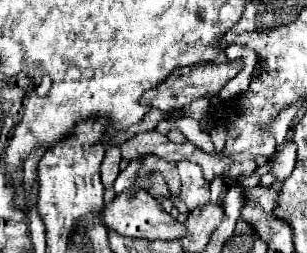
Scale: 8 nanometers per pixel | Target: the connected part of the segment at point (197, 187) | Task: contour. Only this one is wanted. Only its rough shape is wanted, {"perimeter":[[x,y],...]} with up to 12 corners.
{"perimeter":[[179,161],[189,211],[209,201],[209,183],[193,161]]}

